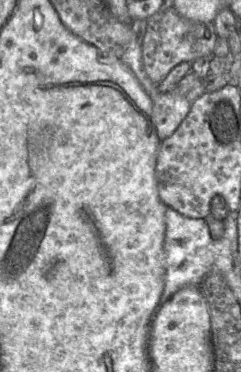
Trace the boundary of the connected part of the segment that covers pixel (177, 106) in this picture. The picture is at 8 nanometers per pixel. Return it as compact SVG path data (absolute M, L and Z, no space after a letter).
M161 92L157 94L153 102L152 121L161 141L175 132L189 113L191 104L182 95Z

